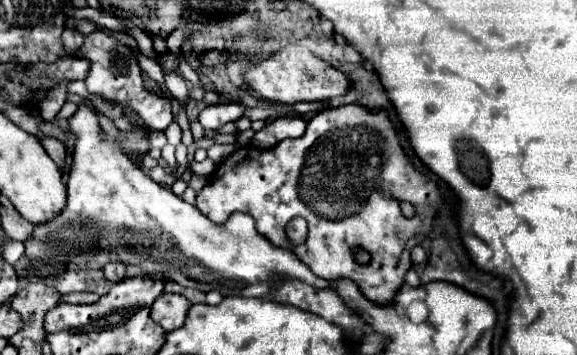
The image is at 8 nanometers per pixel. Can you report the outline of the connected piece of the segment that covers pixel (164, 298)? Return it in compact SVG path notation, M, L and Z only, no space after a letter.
M161 294L153 302L151 316L165 332L171 332L171 330L183 326L189 306L191 306L189 300L181 294Z

